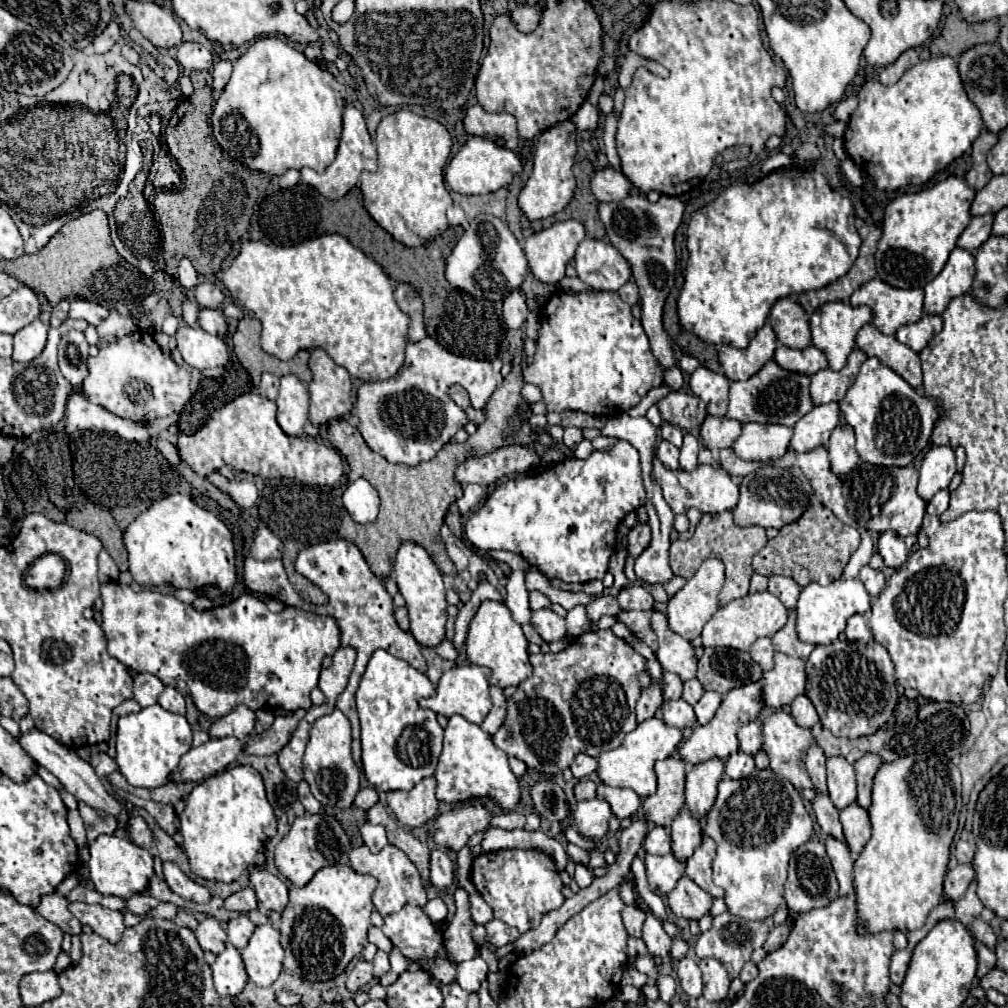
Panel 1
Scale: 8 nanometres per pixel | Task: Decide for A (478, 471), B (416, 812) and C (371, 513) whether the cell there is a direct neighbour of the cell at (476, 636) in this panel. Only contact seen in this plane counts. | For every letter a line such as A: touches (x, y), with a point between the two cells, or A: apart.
A: apart
B: apart
C: apart

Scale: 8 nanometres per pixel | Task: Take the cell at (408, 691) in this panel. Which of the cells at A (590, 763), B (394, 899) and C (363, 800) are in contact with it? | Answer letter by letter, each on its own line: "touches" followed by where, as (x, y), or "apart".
A: apart
B: apart
C: touches (372, 787)

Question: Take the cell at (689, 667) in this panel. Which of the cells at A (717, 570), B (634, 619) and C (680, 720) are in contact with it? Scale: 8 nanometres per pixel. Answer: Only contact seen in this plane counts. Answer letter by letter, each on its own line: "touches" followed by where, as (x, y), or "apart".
A: touches (673, 630)
B: touches (653, 631)
C: apart

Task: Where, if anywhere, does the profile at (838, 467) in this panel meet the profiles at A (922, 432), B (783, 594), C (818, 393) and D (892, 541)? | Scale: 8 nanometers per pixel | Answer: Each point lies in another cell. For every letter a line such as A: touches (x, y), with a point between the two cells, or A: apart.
A: touches (855, 440)
B: apart
C: apart
D: apart

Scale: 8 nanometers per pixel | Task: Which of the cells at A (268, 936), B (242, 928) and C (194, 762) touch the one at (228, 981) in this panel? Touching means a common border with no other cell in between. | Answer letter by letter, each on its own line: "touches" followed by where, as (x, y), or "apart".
A: touches (244, 965)
B: touches (234, 946)
C: apart

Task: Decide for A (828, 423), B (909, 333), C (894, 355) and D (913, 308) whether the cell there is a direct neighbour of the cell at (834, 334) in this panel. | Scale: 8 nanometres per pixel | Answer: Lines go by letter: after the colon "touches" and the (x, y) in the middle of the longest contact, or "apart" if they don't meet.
A: apart
B: apart
C: touches (857, 332)
D: touches (866, 305)

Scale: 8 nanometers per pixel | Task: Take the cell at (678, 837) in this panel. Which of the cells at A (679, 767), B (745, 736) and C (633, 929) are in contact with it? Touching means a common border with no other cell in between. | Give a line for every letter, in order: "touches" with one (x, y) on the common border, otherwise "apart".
A: touches (675, 815)
B: apart
C: apart

